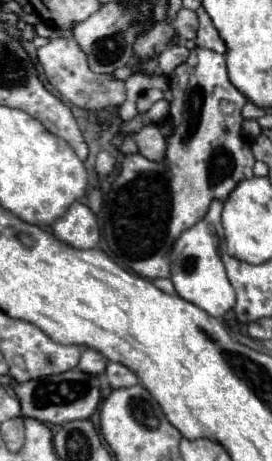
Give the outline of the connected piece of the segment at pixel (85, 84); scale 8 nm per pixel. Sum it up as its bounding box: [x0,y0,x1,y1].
[37,38,125,110]

